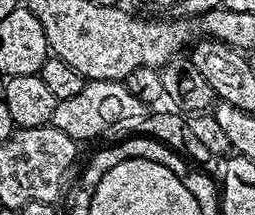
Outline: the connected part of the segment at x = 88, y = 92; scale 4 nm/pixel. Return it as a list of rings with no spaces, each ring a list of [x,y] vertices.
[[[111,80],[88,81],[77,92],[77,96],[69,96],[69,100],[61,100],[57,108],[53,108],[50,125],[55,126],[65,136],[73,141],[86,144],[102,134],[112,130],[115,136],[131,136],[139,132],[141,124],[149,115],[149,106],[139,99],[139,96],[130,91],[126,81],[113,82]]]

